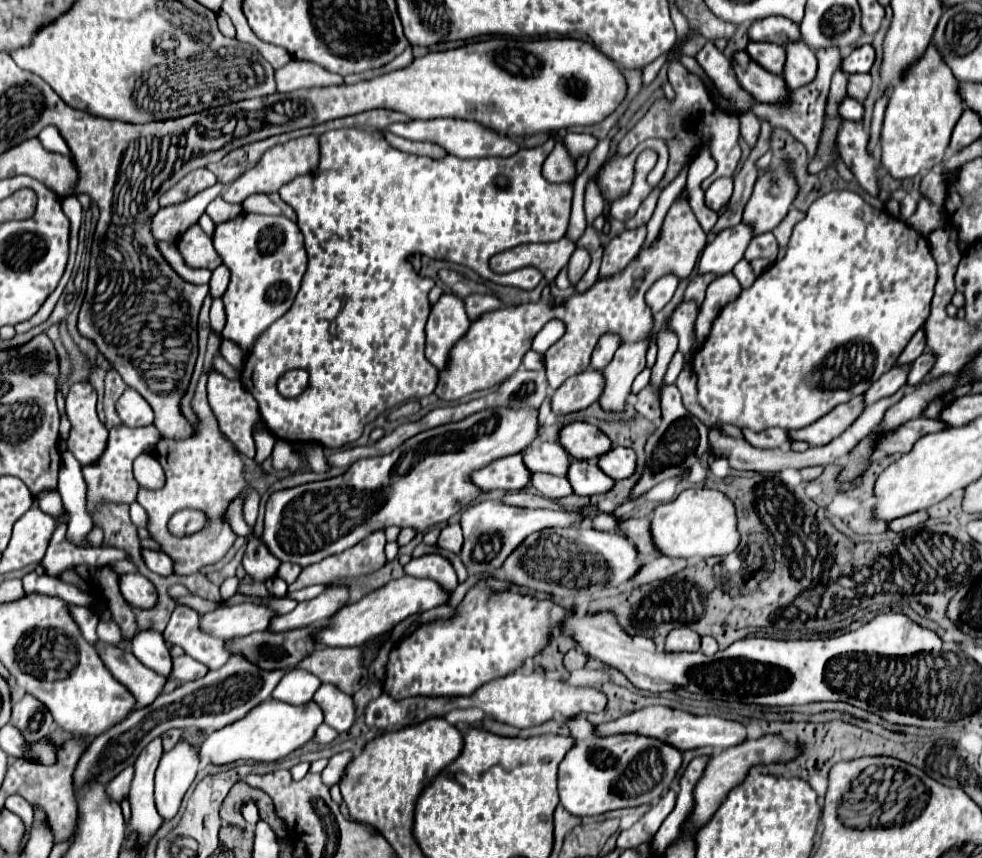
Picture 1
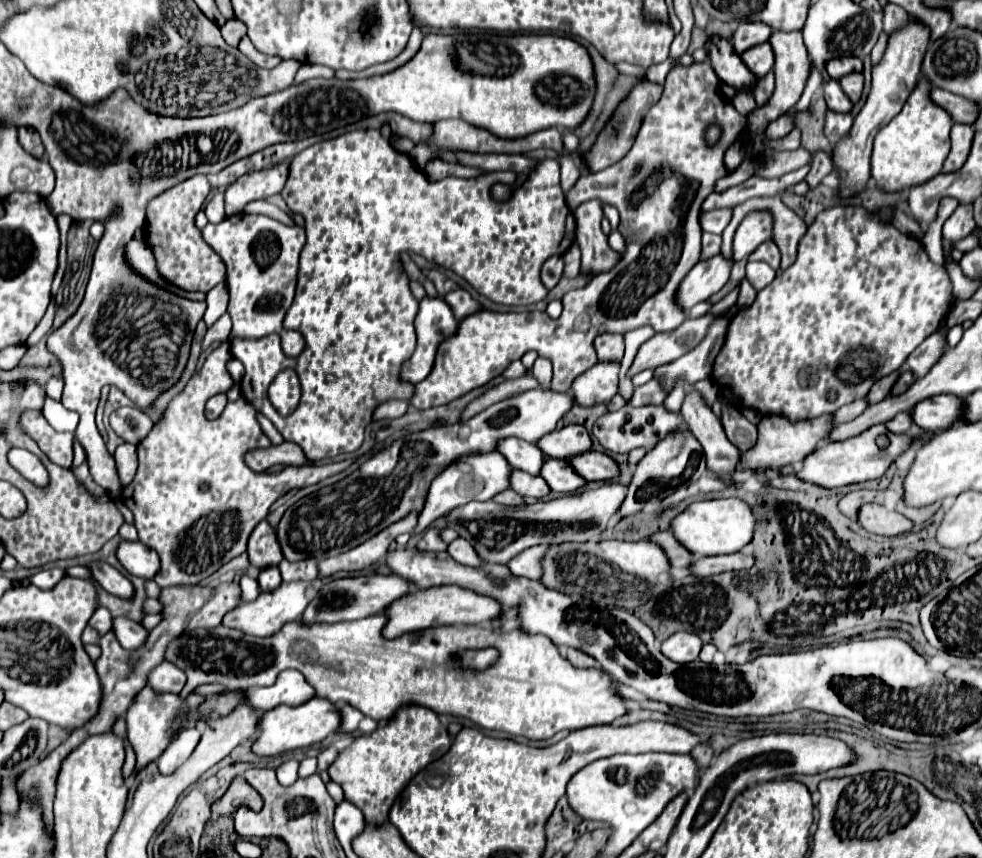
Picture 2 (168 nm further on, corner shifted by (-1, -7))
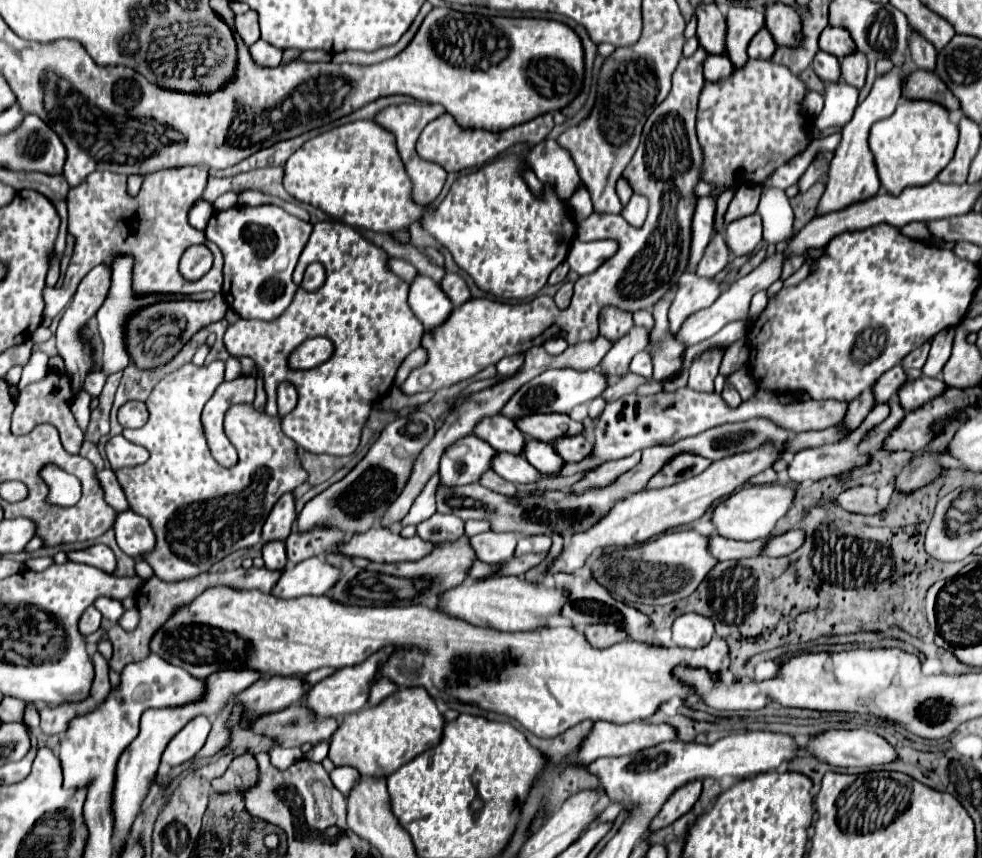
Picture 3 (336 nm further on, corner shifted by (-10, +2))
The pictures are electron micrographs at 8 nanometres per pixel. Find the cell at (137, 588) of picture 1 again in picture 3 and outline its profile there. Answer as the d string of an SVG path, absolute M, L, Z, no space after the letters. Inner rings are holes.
M95 544L85 550L67 552L67 558L71 562L79 562L79 564L87 564L87 566L95 566L99 570L105 570L107 574L111 574L115 570L115 556L113 556L111 548L105 544Z

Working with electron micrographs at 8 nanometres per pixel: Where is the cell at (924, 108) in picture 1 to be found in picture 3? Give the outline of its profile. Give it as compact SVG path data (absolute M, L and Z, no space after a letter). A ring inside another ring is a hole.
M901 100L893 116L879 120L871 128L869 148L875 156L875 166L881 186L897 196L907 186L925 186L949 164L957 146L959 130L949 120L949 112L935 102Z

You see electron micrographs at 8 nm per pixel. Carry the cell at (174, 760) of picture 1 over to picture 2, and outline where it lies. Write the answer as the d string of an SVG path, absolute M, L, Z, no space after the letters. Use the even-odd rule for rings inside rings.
M188 727L184 729L164 751L164 755L158 759L158 769L162 775L172 775L180 767L180 763L186 763L192 751L196 749L196 743L200 741L200 729Z

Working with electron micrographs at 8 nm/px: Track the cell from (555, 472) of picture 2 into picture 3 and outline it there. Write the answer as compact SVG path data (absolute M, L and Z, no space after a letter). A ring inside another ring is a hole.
M527 440L525 442L525 454L527 462L531 466L535 466L541 474L555 474L561 470L563 460L561 456L553 450L551 444L545 442L537 442L537 440Z

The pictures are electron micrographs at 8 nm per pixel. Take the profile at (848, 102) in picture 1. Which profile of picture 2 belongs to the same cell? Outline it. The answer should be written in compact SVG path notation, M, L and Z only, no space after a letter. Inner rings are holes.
M828 79L824 85L824 99L830 111L852 111L852 101L844 95L838 81Z

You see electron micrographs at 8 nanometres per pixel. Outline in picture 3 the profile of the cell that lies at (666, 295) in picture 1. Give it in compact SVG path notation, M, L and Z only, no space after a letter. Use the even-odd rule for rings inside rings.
M637 310L637 312L633 312L633 320L635 320L637 326L645 326L645 328L649 328L649 330L651 330L651 326L653 326L651 310Z

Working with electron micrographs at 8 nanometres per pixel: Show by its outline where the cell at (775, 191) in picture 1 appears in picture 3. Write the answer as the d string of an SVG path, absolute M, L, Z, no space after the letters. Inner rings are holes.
M745 216L727 226L725 242L733 256L747 256L761 242L761 216Z

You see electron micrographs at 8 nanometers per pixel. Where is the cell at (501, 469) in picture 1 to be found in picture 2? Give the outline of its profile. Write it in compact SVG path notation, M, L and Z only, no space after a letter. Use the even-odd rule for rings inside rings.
M498 451L486 453L486 455L470 455L460 459L458 463L452 463L450 467L444 469L444 473L440 473L428 491L428 499L424 505L424 511L420 513L418 525L414 529L414 533L424 533L438 517L446 515L448 511L476 499L476 501L488 501L494 495L498 495L498 491L506 491L510 489L510 473L512 467L508 467L508 461L504 459L504 455L500 455Z

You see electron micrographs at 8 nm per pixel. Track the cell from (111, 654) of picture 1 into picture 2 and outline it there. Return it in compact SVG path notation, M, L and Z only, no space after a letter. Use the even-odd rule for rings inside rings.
M144 687L142 691L136 693L136 699L132 699L132 701L134 703L128 707L128 713L126 713L128 741L132 743L132 747L136 751L136 769L142 769L150 761L156 761L162 755L162 751L168 747L168 743L170 743L170 721L174 719L172 715L180 707L188 707L190 709L188 721L192 721L194 719L192 711L204 701L204 697L202 695L188 695L186 701L180 701L180 697L174 693L156 695L156 691L152 691L152 687Z

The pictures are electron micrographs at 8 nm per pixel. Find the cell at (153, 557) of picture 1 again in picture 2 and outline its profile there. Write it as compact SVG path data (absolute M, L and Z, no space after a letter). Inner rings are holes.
M122 541L116 555L130 575L136 575L142 579L154 579L156 571L160 571L158 553L148 549L140 541L136 541L136 543Z

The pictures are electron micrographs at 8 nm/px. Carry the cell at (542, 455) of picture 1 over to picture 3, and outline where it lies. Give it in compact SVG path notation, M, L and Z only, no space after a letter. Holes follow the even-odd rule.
M495 414L491 418L481 418L473 428L473 434L485 442L489 442L497 452L521 454L525 446L525 436L517 430L513 420L503 414Z

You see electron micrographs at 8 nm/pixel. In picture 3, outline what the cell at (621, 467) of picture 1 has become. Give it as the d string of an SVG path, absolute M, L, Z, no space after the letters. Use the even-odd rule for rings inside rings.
M581 434L557 438L557 442L551 442L551 446L553 450L557 450L557 454L561 454L565 462L581 462L591 452L591 444Z

